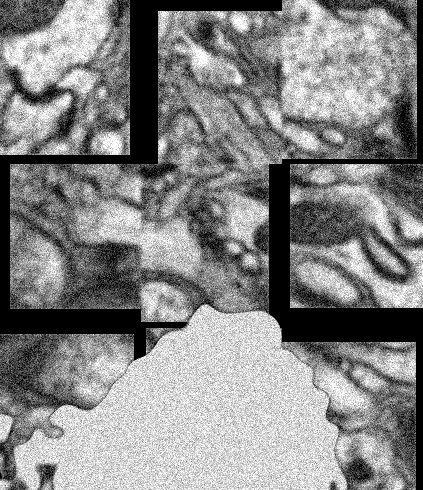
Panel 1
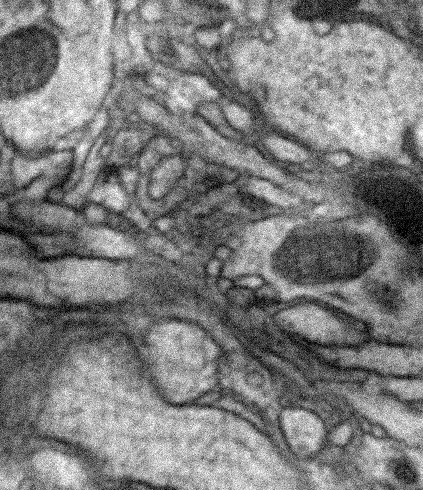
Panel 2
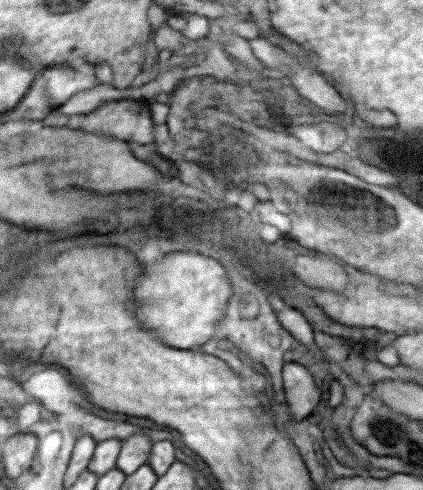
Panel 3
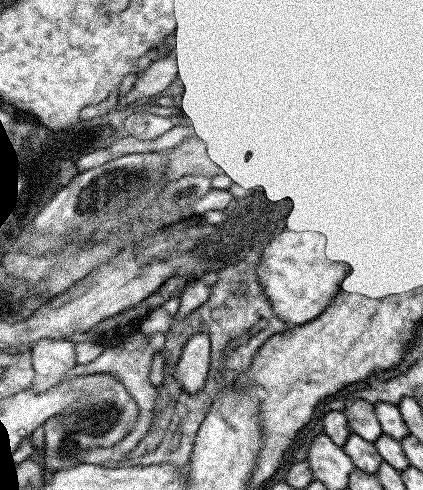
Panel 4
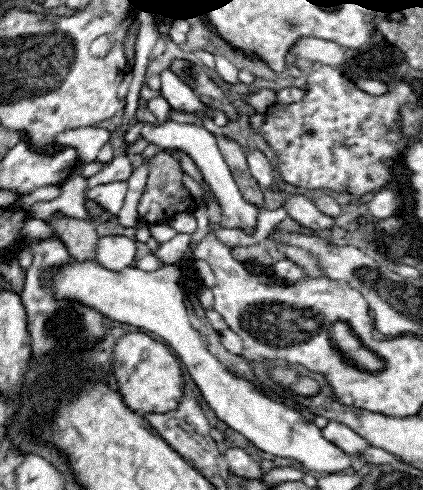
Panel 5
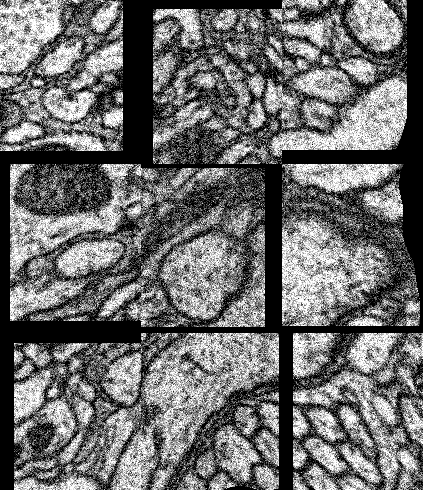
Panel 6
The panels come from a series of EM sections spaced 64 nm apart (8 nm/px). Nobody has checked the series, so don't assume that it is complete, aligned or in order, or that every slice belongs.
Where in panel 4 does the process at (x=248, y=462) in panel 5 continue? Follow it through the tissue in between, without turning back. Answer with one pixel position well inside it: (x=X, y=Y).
(x=194, y=367)

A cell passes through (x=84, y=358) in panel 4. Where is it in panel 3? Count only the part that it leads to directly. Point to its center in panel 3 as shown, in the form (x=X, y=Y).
(x=387, y=354)

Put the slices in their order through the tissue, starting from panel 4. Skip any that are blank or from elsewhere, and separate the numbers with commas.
4, 3, 6, 2, 1, 5

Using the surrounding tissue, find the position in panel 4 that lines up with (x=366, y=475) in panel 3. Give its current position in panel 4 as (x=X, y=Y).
(x=126, y=466)

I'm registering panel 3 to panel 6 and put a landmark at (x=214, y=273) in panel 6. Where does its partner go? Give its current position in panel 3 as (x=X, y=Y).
(x=176, y=299)

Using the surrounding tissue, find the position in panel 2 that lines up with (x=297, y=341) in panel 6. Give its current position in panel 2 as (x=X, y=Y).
(x=113, y=443)

